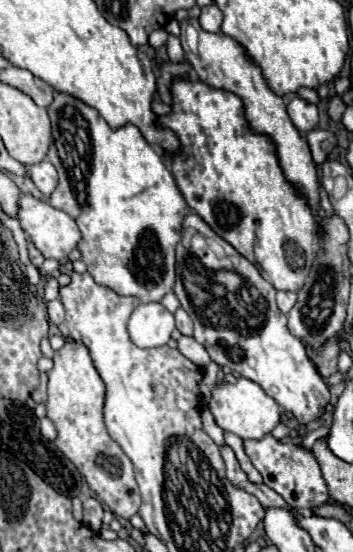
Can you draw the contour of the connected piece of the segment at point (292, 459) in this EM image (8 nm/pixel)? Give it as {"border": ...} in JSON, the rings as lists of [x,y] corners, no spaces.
{"border":[[[264,436],[262,440],[246,440],[244,448],[252,464],[262,474],[264,484],[276,490],[292,508],[312,510],[328,502],[326,484],[322,480],[322,474],[312,450],[304,450],[292,442],[280,442],[274,436]]]}

